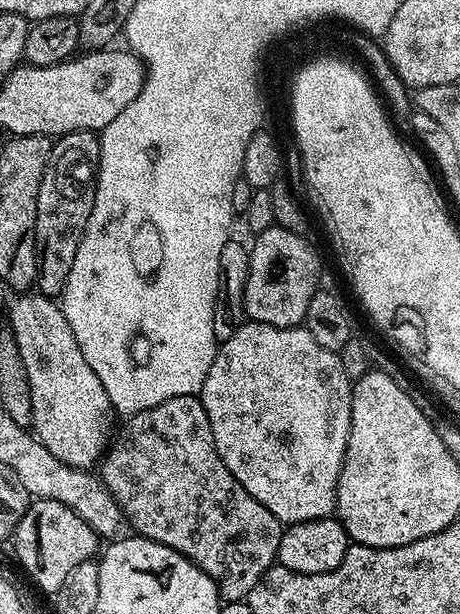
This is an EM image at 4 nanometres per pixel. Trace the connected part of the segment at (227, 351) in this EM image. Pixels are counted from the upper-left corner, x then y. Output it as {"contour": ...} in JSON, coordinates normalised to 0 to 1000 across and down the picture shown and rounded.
{"contour":[[[533,524],[498,554],[476,562],[470,581],[461,585],[457,603],[448,609],[439,640],[443,666],[457,681],[457,694],[465,707],[465,720],[487,757],[509,772],[509,779],[535,796],[587,837],[609,845],[611,855],[624,857],[665,850],[667,847],[702,847],[720,842],[730,832],[730,793],[739,767],[748,757],[752,726],[761,713],[761,681],[765,679],[765,625],[739,593],[733,575],[711,573],[670,541],[667,533],[598,534],[585,528]]]}

